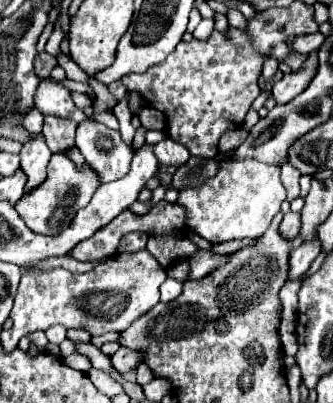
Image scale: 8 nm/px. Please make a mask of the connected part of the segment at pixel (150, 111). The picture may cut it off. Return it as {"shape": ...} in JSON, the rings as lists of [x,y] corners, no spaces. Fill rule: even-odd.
{"shape":[[[144,106],[138,117],[141,125],[149,130],[161,130],[166,127],[165,115],[150,106]]]}

